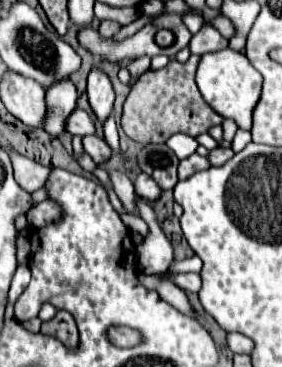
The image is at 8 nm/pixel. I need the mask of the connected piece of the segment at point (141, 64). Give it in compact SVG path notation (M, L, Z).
M143 56L140 59L135 59L130 64L128 64L127 69L130 71L132 75L132 80L129 83L129 87L131 88L146 70L150 69L151 58L147 56Z

